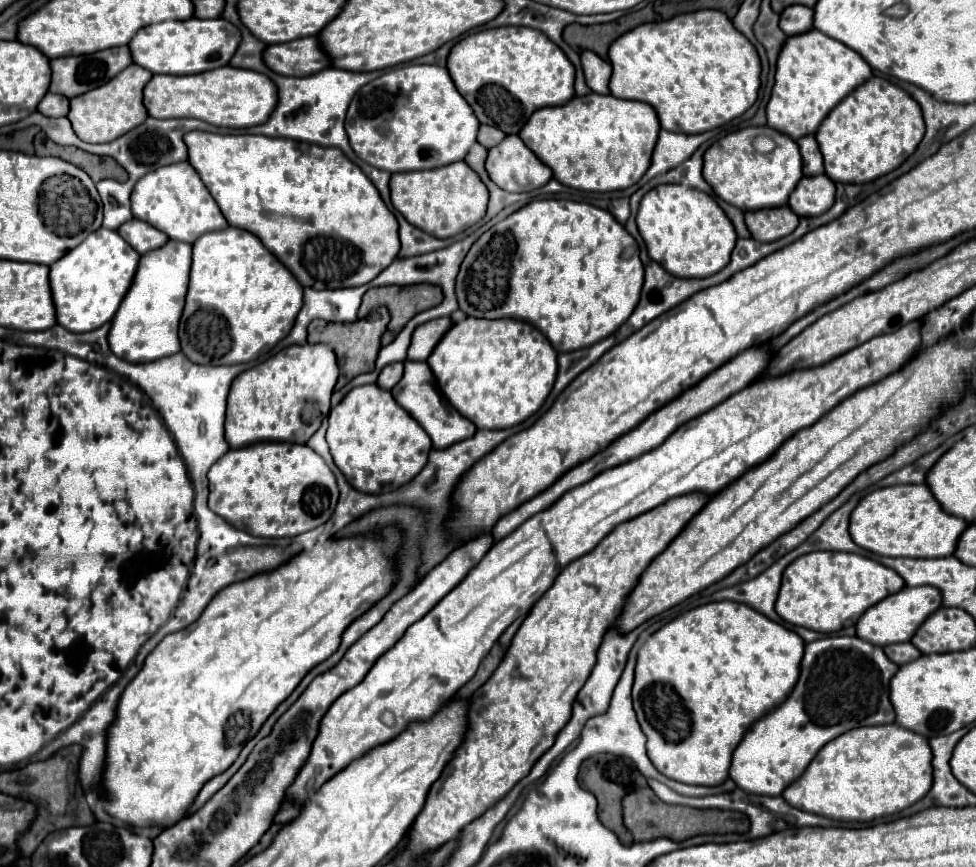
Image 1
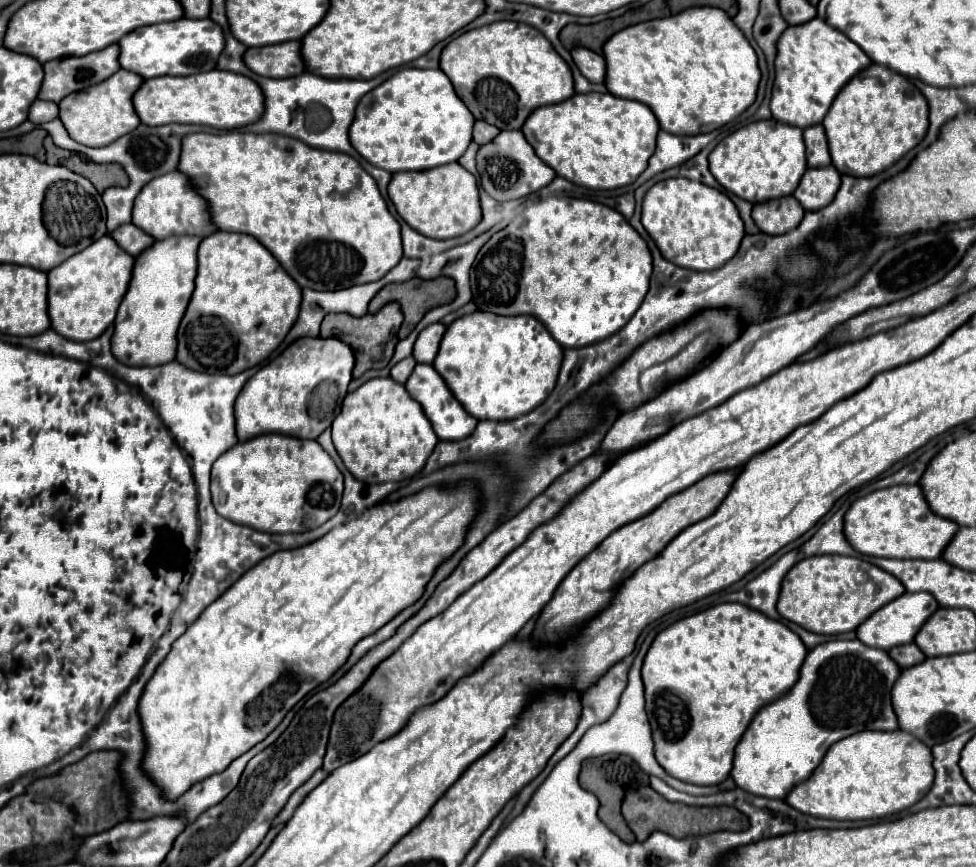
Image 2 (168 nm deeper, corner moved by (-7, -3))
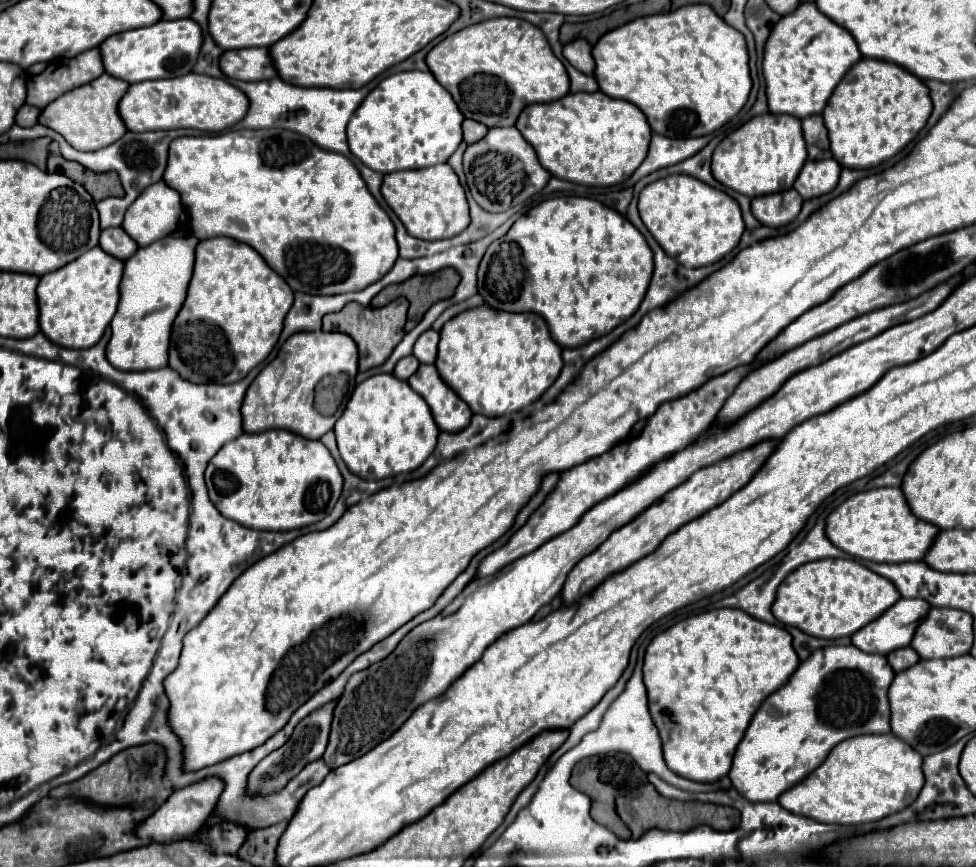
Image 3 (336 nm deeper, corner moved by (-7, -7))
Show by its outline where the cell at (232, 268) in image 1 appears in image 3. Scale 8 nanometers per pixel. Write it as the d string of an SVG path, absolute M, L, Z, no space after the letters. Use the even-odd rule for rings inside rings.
M233 238L199 242L189 292L171 330L169 366L197 384L231 384L245 378L277 344L293 294L249 244Z

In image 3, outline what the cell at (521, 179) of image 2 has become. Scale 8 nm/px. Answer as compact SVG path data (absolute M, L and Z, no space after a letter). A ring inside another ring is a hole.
M491 128L483 140L467 146L463 156L463 170L471 196L483 210L489 212L505 212L525 202L551 178L551 174L541 168L535 150L525 142L517 128Z

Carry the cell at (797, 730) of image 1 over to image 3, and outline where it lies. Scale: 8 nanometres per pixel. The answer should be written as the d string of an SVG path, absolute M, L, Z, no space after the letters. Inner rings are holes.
M825 646L813 652L809 660L803 660L797 672L785 686L773 692L753 716L745 738L739 742L733 756L729 778L733 788L751 802L773 802L785 790L805 780L815 768L819 768L827 754L843 740L859 734L889 734L889 700L887 690L895 678L893 668L883 654L867 654L851 646Z

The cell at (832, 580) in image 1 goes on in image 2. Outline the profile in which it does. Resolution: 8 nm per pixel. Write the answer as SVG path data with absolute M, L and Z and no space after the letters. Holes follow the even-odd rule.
M825 554L797 562L781 584L777 612L781 618L795 622L817 634L843 634L855 630L873 612L905 592L903 584L889 572L855 556Z

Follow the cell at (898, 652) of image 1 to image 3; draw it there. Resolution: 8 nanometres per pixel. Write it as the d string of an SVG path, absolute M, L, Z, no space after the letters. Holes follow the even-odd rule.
M899 648L893 650L891 654L887 654L889 664L895 672L903 672L905 668L911 668L913 664L917 664L921 658L917 656L917 652L913 652L913 648Z

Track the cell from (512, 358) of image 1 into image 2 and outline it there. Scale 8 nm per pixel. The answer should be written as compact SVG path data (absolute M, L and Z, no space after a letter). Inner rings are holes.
M475 310L457 318L441 340L433 366L477 420L513 420L545 402L561 368L563 348L533 316L497 316Z

